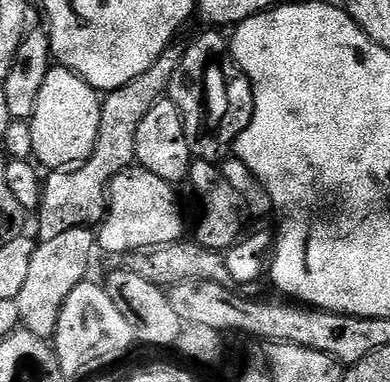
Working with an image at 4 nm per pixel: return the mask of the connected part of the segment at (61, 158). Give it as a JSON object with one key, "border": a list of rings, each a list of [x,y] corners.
{"border":[[[59,65],[49,67],[30,120],[35,162],[44,169],[68,169],[91,157],[98,141],[101,102],[97,91],[71,69]]]}

